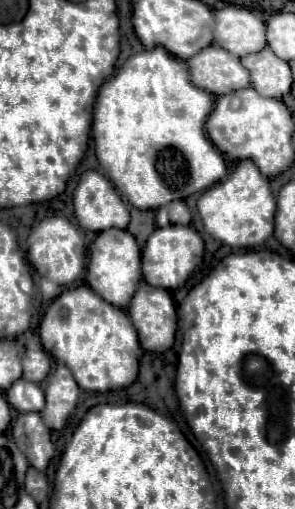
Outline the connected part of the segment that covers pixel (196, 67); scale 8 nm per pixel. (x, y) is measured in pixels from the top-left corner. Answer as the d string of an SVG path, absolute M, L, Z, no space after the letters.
M209 45L187 61L191 81L195 87L213 95L227 95L249 85L249 71L241 65L239 57L231 55L219 45Z

